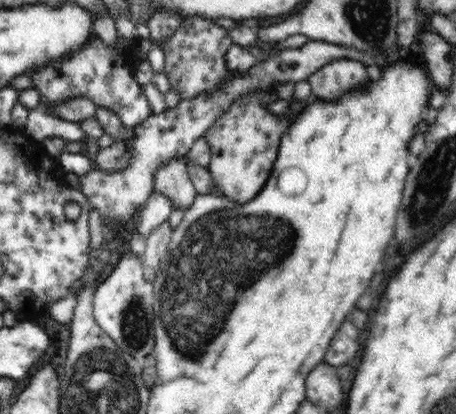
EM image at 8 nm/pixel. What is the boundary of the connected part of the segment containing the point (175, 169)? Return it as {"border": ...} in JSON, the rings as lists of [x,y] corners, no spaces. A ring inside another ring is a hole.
{"border":[[[172,157],[160,165],[154,173],[155,192],[170,198],[173,209],[188,209],[197,195],[195,186],[187,173],[185,159]]]}

